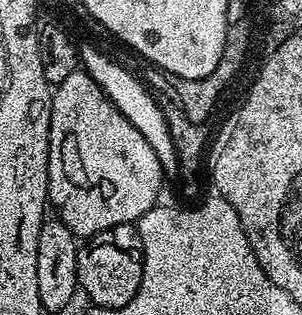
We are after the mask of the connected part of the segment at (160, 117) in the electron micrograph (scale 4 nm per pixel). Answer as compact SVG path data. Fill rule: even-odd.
M87 44L80 47L79 52L81 68L103 89L114 106L138 129L138 133L142 133L142 137L145 137L146 141L149 142L151 149L158 157L159 165L163 169L165 176L175 176L179 172L177 154L174 153L169 126L166 125L165 115L160 109L157 98L153 98L148 93L141 81L132 72L112 61L108 57L109 54Z

